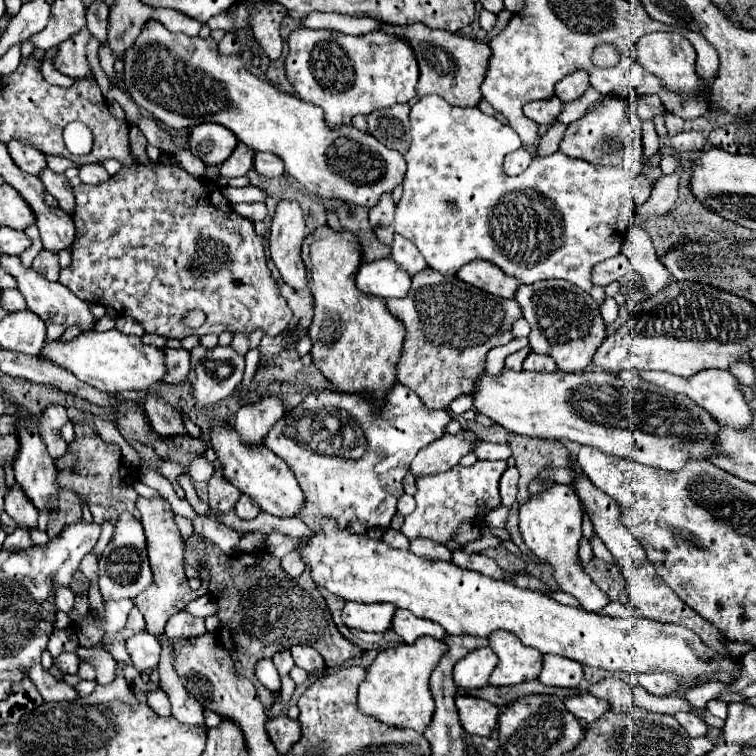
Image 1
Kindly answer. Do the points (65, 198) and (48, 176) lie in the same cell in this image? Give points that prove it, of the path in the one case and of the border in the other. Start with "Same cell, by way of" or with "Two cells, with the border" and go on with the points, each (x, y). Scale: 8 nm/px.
Same cell, by way of (54, 188)

